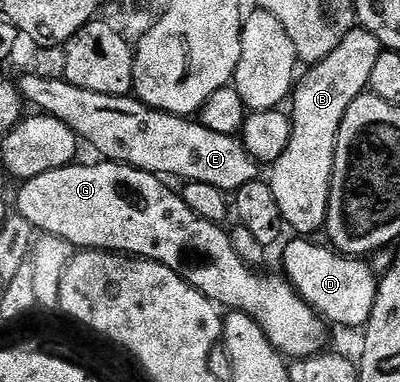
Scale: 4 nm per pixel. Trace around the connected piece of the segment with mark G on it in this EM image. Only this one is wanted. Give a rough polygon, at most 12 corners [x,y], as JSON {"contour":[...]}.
{"contour":[[75,162],[17,215],[78,250],[155,260],[248,314],[286,358],[327,321],[245,264],[165,179]]}

